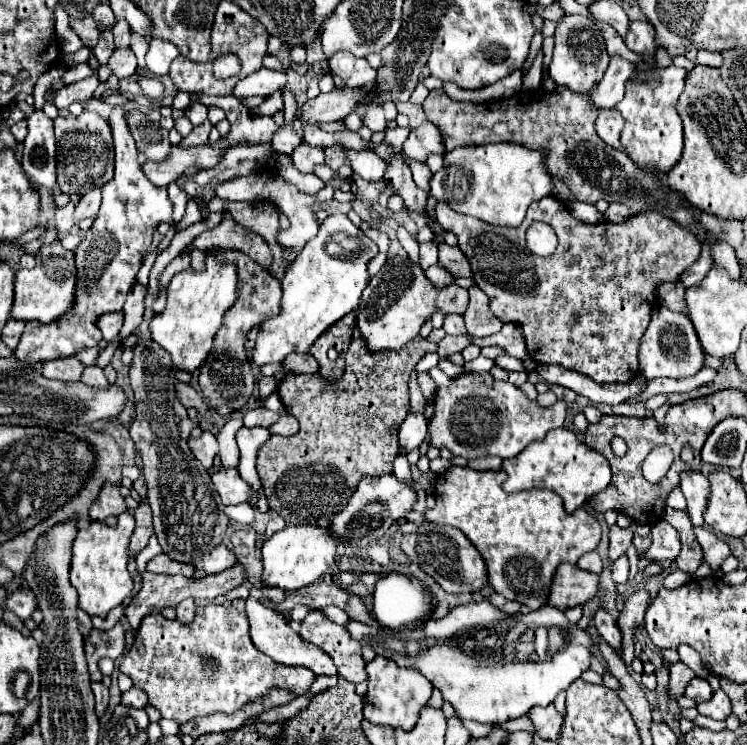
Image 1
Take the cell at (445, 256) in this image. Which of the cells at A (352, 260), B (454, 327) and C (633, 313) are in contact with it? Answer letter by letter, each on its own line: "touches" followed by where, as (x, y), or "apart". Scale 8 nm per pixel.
A: apart
B: apart
C: touches (466, 258)

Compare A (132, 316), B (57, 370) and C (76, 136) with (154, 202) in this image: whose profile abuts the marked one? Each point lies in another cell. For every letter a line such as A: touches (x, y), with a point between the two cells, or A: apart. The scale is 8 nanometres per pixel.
A: touches (128, 293)
B: touches (55, 359)
C: touches (113, 155)

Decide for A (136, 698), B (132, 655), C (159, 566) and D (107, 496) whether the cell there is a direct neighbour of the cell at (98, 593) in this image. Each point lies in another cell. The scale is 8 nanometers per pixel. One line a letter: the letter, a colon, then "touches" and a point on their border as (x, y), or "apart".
A: apart
B: apart
C: apart
D: touches (97, 520)

